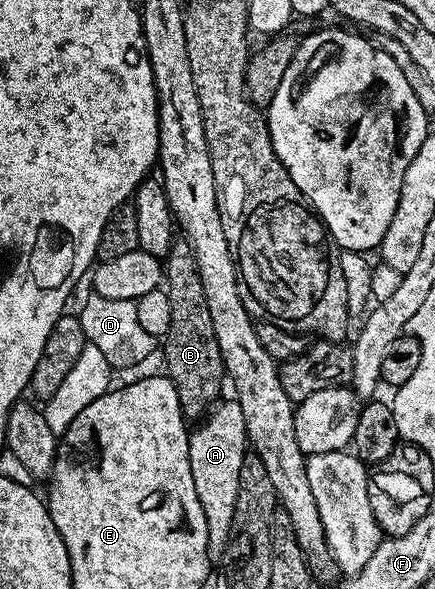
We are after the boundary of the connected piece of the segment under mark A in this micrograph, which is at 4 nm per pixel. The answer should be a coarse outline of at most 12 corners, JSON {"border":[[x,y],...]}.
{"border":[[219,402],[190,431],[188,461],[221,560],[240,465],[248,454],[244,412]]}

